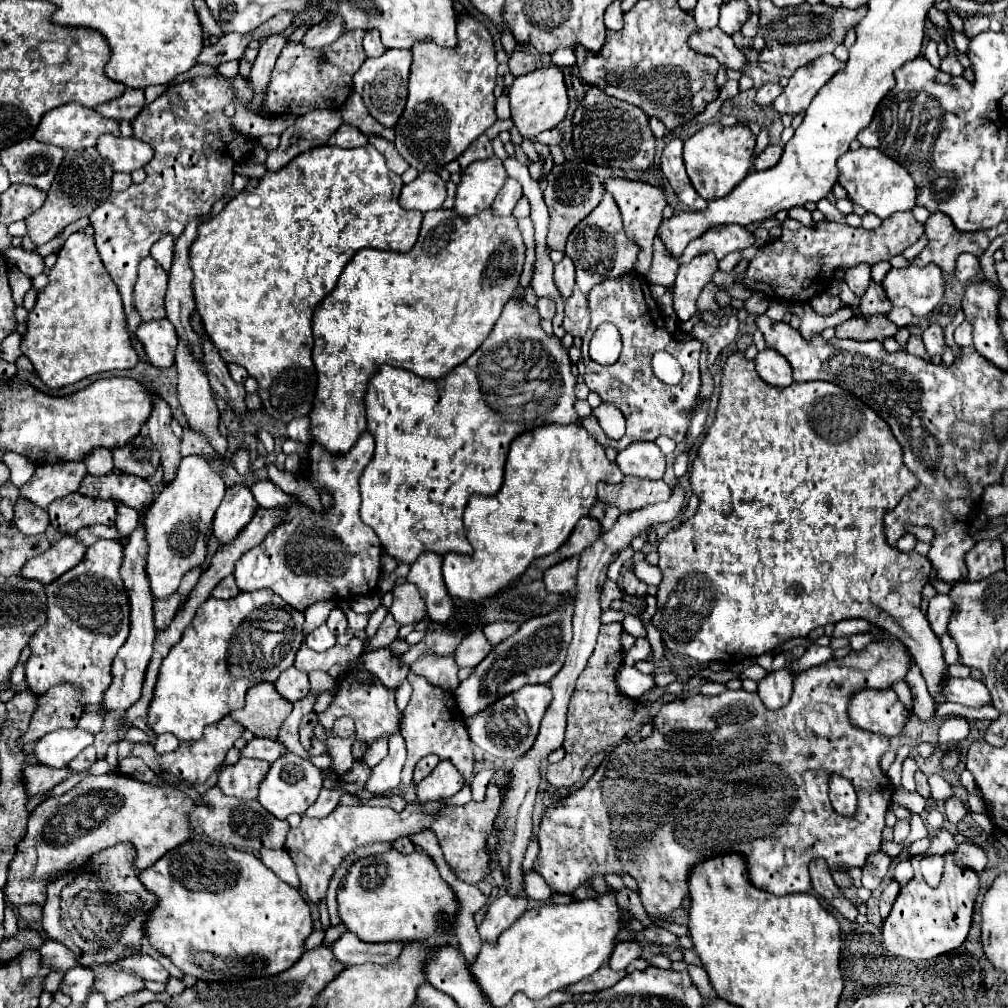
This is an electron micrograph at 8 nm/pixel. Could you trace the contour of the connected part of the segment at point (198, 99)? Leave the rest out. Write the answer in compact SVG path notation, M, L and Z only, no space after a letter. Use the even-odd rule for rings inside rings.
M219 71L211 77L195 77L185 83L171 85L165 95L145 105L145 111L141 111L141 115L137 115L131 123L133 137L153 147L153 159L143 167L147 179L139 185L133 183L125 191L111 191L109 197L89 213L89 225L95 231L95 245L123 297L127 331L141 361L147 361L147 355L143 343L135 335L141 325L141 317L133 303L137 265L149 255L155 241L165 235L177 239L191 219L209 213L213 203L231 189L237 161L249 159L257 141L235 131L231 117L225 115L225 107L233 101L233 97L237 97L241 105L249 107L253 95L249 79L243 79L241 75L225 77Z

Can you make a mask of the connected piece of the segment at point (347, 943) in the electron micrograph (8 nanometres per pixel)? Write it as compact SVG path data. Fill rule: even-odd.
M345 931L331 945L331 951L335 959L345 965L363 965L363 963L387 965L399 957L403 947L405 943L363 943L353 933Z

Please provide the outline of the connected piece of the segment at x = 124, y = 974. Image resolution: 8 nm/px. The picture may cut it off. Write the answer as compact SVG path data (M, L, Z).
M113 963L93 965L91 969L97 975L97 979L91 987L91 993L101 993L107 1003L145 989L145 979L143 977L137 977L133 971L113 969Z

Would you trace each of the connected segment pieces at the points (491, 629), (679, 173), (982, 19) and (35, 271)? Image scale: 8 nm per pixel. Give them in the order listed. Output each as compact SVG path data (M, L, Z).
M491 623L491 625L485 627L483 631L485 631L487 639L489 639L493 645L497 645L497 643L501 643L503 639L511 637L519 627L521 627L521 623Z
M673 139L667 143L667 147L663 149L663 155L661 155L661 169L665 173L665 177L669 179L671 187L675 189L677 197L693 211L697 209L705 209L707 207L707 201L701 199L697 195L697 191L693 189L687 173L685 173L685 165L683 165L683 141L681 139Z
M971 15L965 21L965 35L971 39L975 35L979 35L981 31L989 29L989 17L987 15Z
M11 247L5 251L7 259L13 259L15 265L27 275L27 277L37 277L39 273L43 273L45 265L43 265L43 257L39 253L31 253L31 251L23 251L21 247Z

